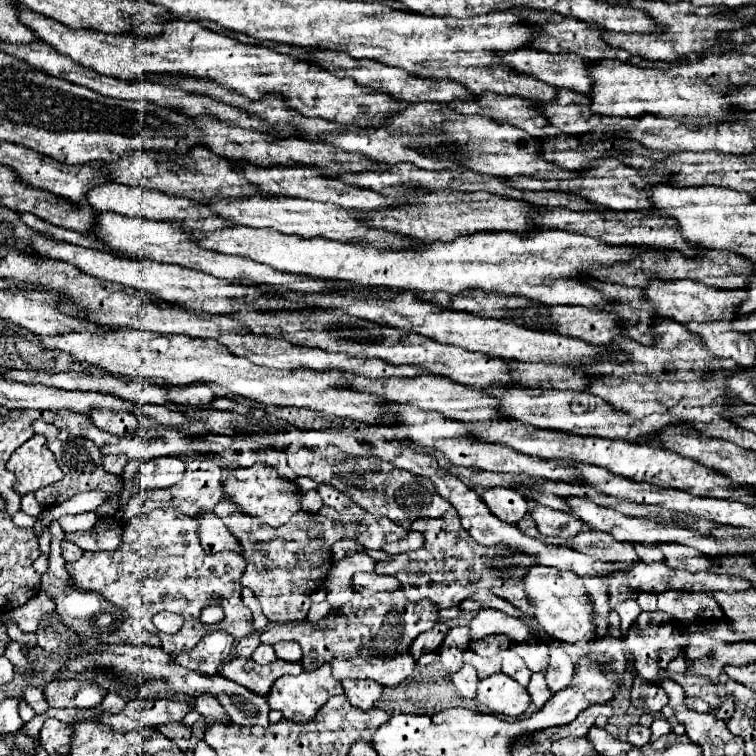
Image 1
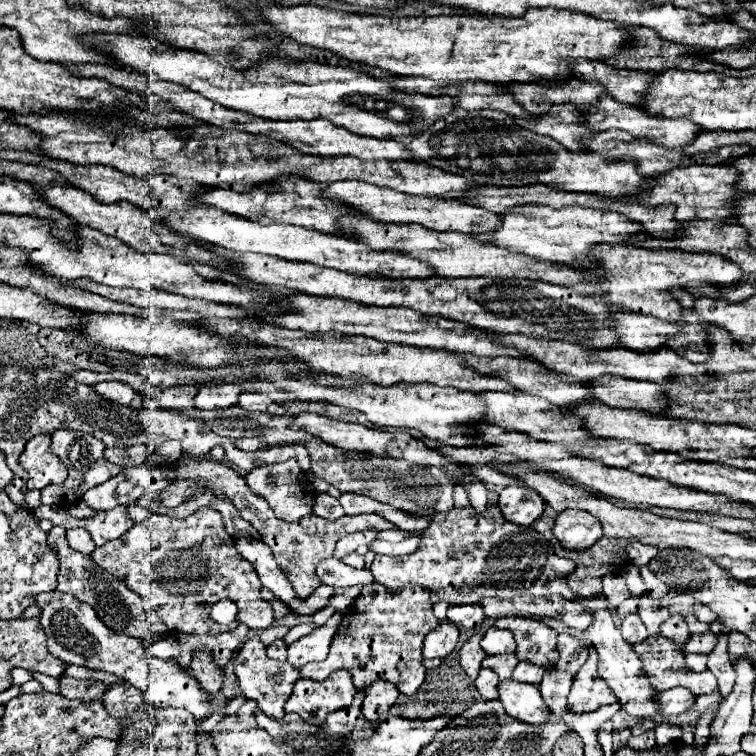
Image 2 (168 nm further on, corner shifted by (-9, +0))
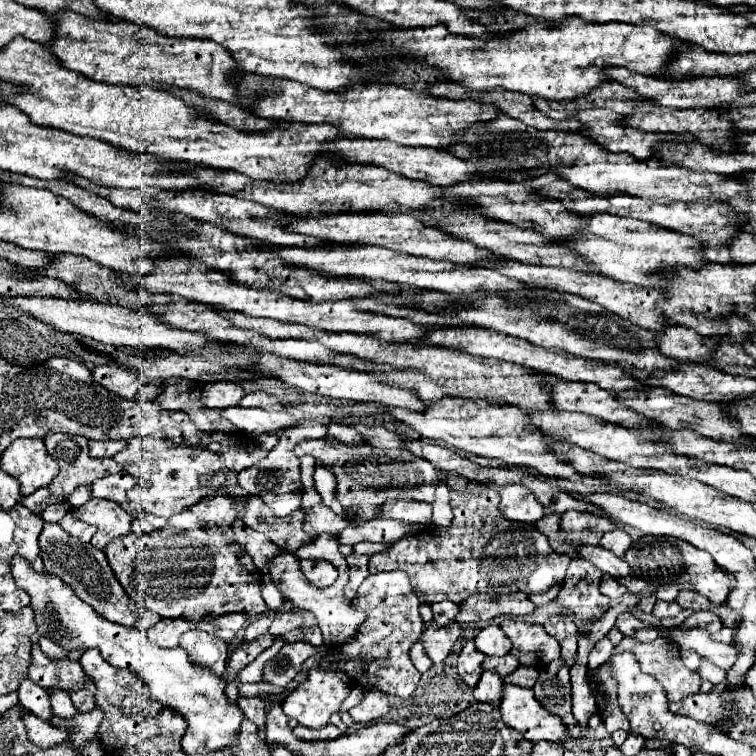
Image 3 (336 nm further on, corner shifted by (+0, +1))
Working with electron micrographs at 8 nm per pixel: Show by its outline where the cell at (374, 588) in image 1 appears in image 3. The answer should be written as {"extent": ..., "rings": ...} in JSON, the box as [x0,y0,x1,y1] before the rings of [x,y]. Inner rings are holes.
{"extent":[300,559,338,587],"rings":[[[302,559],[300,567],[302,567],[302,573],[306,575],[306,579],[312,585],[316,585],[316,587],[328,587],[338,577],[336,567],[332,563],[328,563],[328,561],[324,561],[324,559],[320,559],[320,561],[316,561],[316,559]]]}

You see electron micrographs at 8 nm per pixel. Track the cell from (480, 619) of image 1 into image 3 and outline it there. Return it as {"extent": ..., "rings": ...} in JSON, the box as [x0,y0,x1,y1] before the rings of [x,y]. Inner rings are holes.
{"extent":[500,619,560,667],"rings":[[[504,619],[500,627],[510,637],[512,641],[510,655],[518,659],[520,665],[544,667],[546,663],[560,657],[558,641],[552,635],[548,635],[542,625]]]}

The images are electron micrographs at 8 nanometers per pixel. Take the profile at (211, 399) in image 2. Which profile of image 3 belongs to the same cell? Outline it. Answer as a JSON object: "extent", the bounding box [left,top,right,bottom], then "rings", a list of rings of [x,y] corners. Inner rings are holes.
{"extent":[202,381,244,407],"rings":[[[210,381],[202,385],[204,407],[234,407],[244,397],[244,389],[238,381]]]}

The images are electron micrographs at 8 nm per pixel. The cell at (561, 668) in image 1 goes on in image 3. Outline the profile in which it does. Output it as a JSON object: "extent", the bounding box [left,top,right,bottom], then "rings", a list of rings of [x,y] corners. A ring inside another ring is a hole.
{"extent":[544,615,578,661],"rings":[[[552,615],[546,623],[544,623],[546,631],[550,635],[554,635],[554,639],[558,639],[560,643],[560,659],[562,661],[570,661],[576,655],[576,637],[578,637],[578,627],[572,621],[572,617],[568,615]]]}

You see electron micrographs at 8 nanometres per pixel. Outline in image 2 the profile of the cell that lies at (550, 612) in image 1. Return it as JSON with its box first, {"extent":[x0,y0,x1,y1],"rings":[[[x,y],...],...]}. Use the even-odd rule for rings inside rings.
{"extent":[583,596,657,720],"rings":[[[593,596],[593,598],[583,600],[583,604],[593,610],[593,618],[595,618],[593,624],[585,630],[585,640],[597,650],[599,676],[615,692],[619,704],[625,708],[627,714],[631,714],[635,718],[647,718],[647,720],[655,718],[657,716],[657,704],[655,704],[657,690],[651,688],[651,684],[643,676],[643,662],[639,660],[639,656],[635,656],[633,646],[621,636],[621,630],[613,622],[613,614],[603,608],[605,606],[605,598]]]}

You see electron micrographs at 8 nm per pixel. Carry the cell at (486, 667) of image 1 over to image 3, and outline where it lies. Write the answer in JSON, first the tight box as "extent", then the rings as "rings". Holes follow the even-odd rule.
{"extent":[482,655,518,677],"rings":[[[510,655],[504,657],[486,657],[482,661],[484,669],[496,669],[500,677],[506,677],[510,671],[514,671],[514,667],[518,667],[518,663],[514,663],[514,659],[510,659]]]}

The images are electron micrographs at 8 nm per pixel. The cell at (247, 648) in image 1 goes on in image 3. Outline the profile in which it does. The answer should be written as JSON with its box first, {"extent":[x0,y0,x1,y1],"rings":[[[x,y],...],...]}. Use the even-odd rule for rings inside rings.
{"extent":[270,611,302,635],"rings":[[[282,611],[282,613],[276,613],[272,625],[270,625],[270,635],[282,635],[290,629],[296,629],[302,625],[302,619],[296,615],[296,613],[288,613],[288,611]]]}

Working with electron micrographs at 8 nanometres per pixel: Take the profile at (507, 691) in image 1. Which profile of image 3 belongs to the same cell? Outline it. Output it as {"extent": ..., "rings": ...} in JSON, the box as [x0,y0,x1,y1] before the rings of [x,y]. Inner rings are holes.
{"extent":[500,683,564,743],"rings":[[[504,683],[500,701],[502,721],[520,731],[528,741],[556,741],[564,743],[564,723],[560,717],[548,713],[536,699],[532,689]]]}

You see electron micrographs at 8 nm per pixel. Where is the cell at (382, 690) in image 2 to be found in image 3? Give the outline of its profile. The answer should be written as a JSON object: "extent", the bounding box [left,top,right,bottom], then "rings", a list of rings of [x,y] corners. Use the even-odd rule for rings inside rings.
{"extent":[348,691,388,723],"rings":[[[366,691],[362,703],[352,707],[348,713],[356,723],[372,723],[388,713],[388,695],[382,691]]]}

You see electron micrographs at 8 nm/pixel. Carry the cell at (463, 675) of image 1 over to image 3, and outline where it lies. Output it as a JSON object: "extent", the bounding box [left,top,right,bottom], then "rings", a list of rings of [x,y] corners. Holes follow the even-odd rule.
{"extent":[474,671,502,705],"rings":[[[484,671],[478,685],[474,687],[476,701],[498,705],[498,699],[502,699],[502,679],[496,671]]]}

